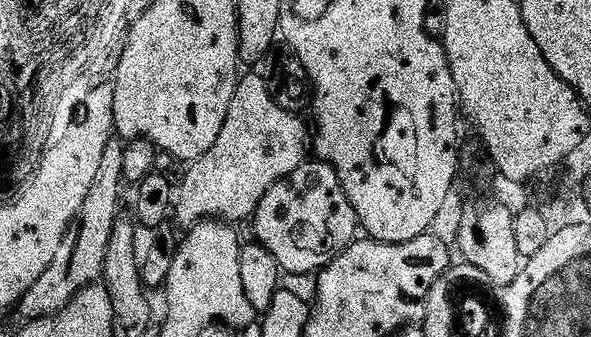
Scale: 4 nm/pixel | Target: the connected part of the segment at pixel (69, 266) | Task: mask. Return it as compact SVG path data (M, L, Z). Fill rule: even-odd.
M113 133L105 144L103 158L100 159L99 170L96 171L95 182L88 191L84 207L78 218L71 225L64 237L64 242L56 251L56 257L40 277L25 293L18 304L23 320L38 320L60 312L68 302L82 289L95 284L105 272L108 244L111 243L112 231L120 219L120 207L124 197L124 151L125 141Z

